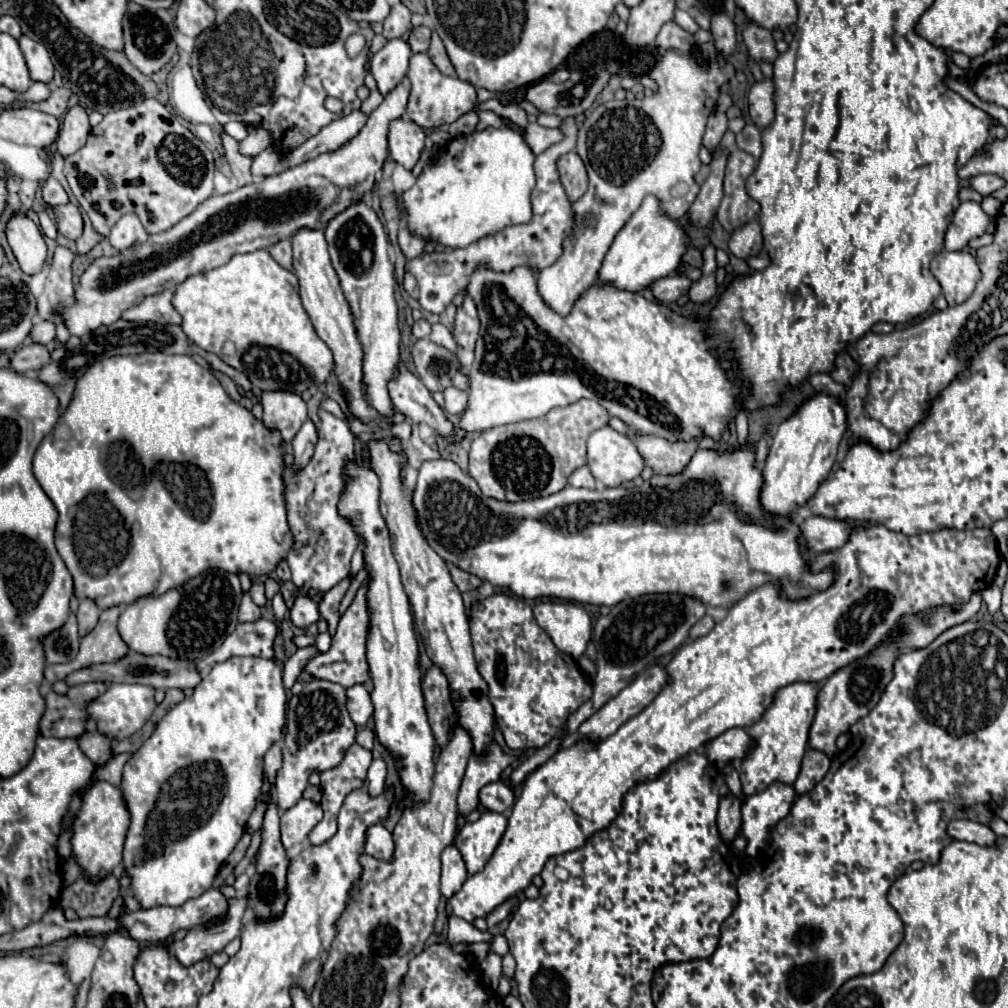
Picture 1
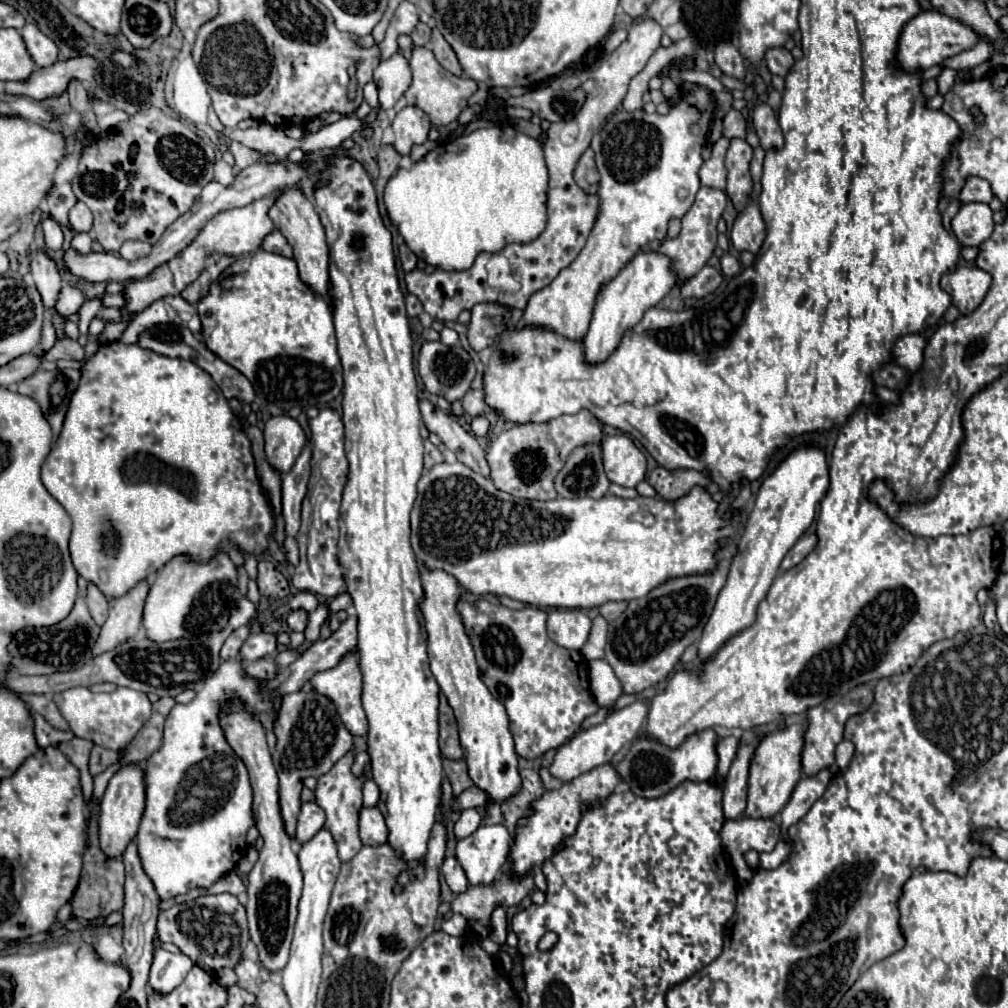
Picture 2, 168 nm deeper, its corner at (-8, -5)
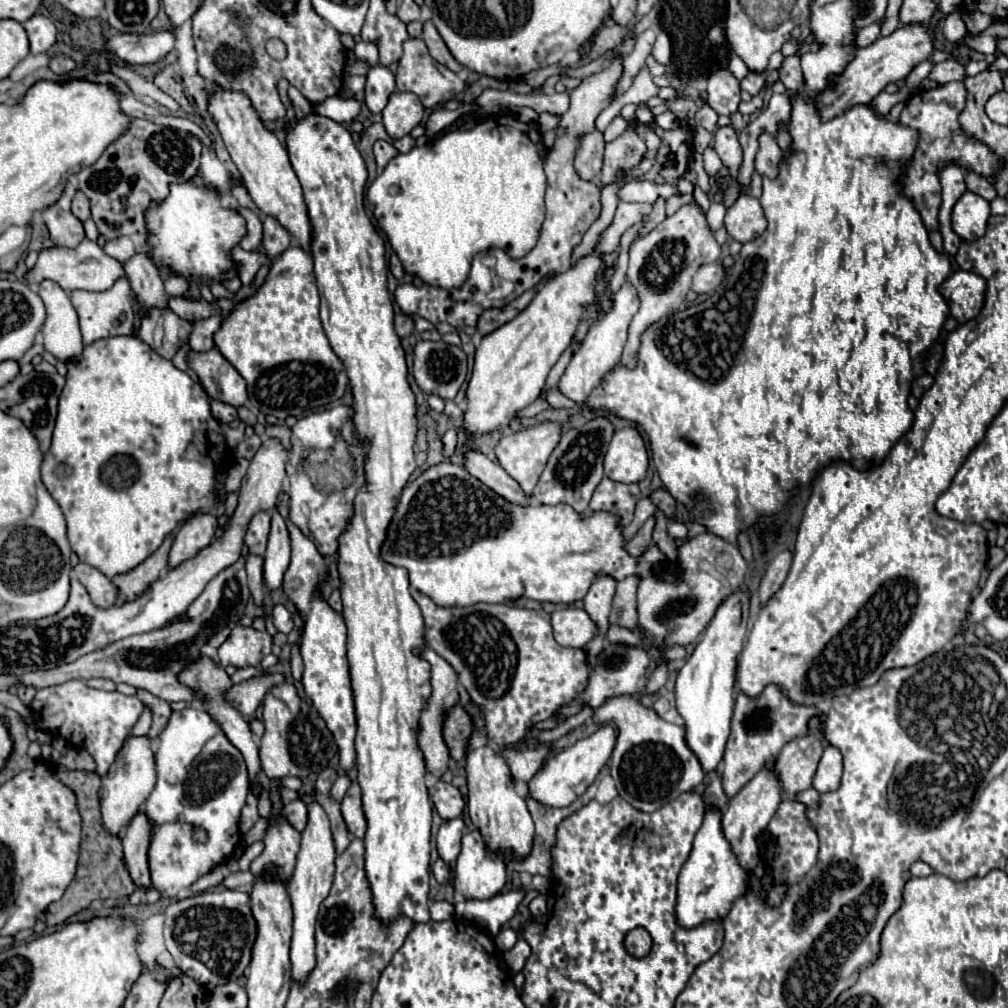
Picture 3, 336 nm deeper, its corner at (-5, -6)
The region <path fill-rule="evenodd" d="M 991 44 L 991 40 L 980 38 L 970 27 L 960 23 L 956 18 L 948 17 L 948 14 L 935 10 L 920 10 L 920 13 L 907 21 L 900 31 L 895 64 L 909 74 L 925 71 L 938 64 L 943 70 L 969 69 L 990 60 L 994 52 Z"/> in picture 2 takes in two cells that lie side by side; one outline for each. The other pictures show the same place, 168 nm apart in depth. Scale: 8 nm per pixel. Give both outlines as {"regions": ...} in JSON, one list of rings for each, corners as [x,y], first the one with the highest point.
{"regions":[[[[920,10],[918,15],[904,24],[900,31],[899,44],[897,44],[895,64],[900,70],[906,73],[916,73],[925,71],[929,67],[938,65],[952,55],[958,55],[974,47],[981,38],[979,35],[960,23],[956,18],[948,17],[948,14],[940,13],[935,10]]],[[[981,38],[981,40],[979,40],[974,47],[971,47],[971,49],[944,59],[944,61],[940,63],[940,67],[942,67],[943,70],[969,69],[980,63],[984,63],[984,61],[989,61],[994,52],[991,44],[991,40]]]]}

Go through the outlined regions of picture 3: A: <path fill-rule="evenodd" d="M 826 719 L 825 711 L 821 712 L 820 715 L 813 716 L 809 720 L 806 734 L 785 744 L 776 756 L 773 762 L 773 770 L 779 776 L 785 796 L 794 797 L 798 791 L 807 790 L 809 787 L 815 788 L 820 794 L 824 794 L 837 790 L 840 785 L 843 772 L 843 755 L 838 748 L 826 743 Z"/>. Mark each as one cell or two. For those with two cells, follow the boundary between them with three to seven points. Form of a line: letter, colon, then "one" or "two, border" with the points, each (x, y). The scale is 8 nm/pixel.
A: two, border (826, 743), (812, 778), (812, 786)

